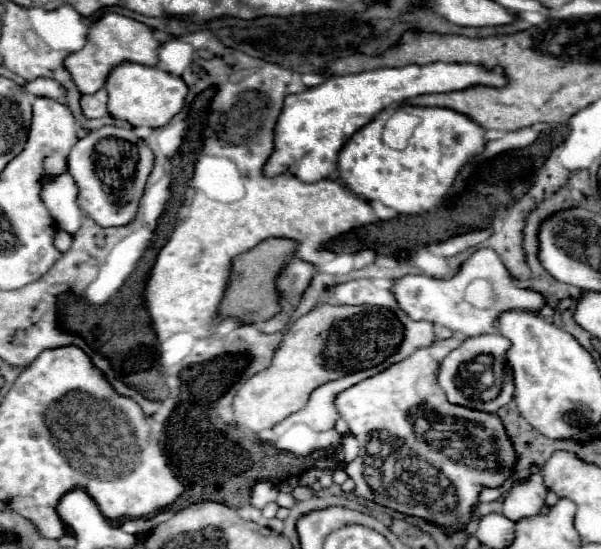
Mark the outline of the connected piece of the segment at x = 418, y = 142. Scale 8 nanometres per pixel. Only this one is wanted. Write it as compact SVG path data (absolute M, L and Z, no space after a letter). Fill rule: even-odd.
M389 106L373 122L361 128L339 152L339 178L355 194L373 202L379 200L399 214L425 214L437 208L447 190L457 180L469 158L479 156L487 148L485 128L469 116L451 108L425 108L425 106ZM397 112L421 116L421 124L409 138L403 150L393 150L381 140L385 122Z

